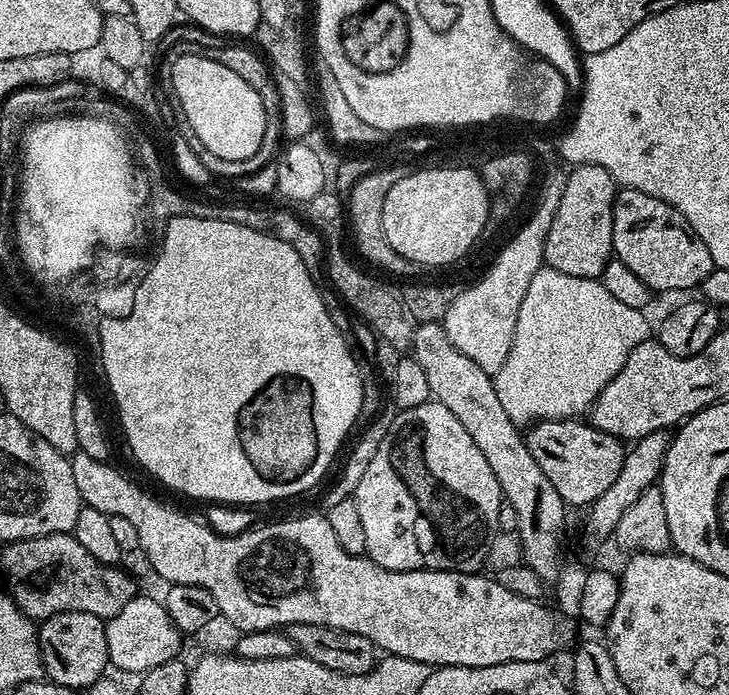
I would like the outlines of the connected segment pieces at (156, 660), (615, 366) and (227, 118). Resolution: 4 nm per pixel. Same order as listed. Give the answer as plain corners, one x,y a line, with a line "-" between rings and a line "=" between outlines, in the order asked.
137,594
118,614
111,616
106,621
106,650
108,663
114,669
121,668
124,672
143,674
154,666
162,666
162,662
177,659
180,653
180,640
182,634
170,622
170,614
159,599
151,600
144,594
=
541,266
530,282
530,290
526,290
526,298
522,298
510,354
502,370
494,374
502,410
506,410
506,414
510,414
518,426
528,426
537,420
576,418
587,413
614,374
626,366
626,358
630,358
634,346
649,339
648,320
644,315
641,309
618,302
618,298
613,298
599,279
574,278
570,274
=
202,56
179,58
170,67
172,88
176,91
179,111
184,112
203,145
219,158
241,160
250,158
262,146
262,134
266,130
266,114
262,98
246,82
238,78
234,70

